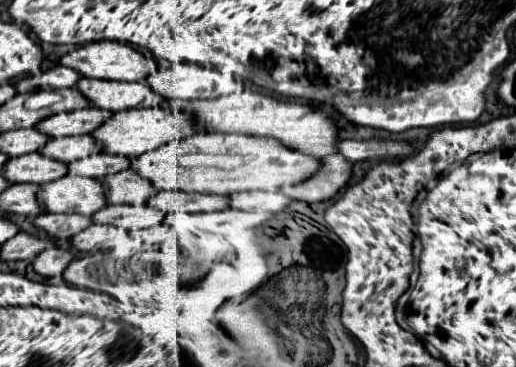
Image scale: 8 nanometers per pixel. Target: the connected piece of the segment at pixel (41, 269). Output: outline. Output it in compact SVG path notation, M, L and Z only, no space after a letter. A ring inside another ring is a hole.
M51 247L51 249L43 251L41 255L37 255L31 261L31 265L39 275L55 277L55 275L63 275L63 271L67 269L67 263L71 263L73 259L75 259L75 255L71 251Z

